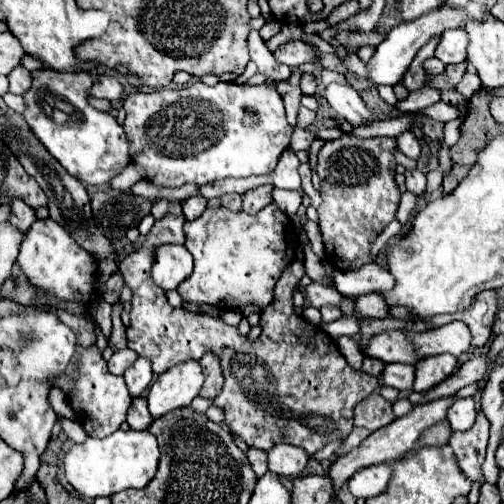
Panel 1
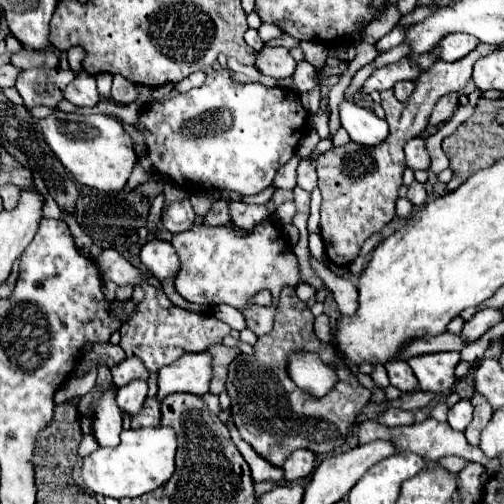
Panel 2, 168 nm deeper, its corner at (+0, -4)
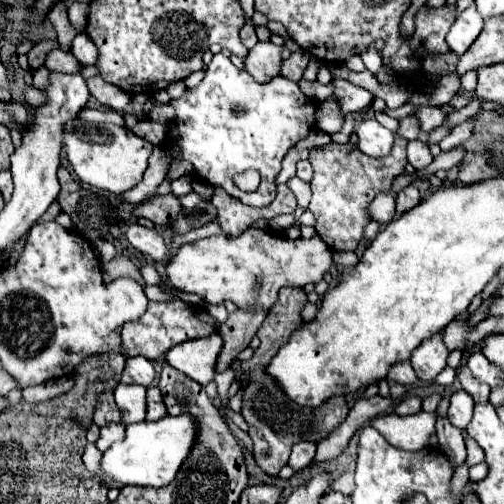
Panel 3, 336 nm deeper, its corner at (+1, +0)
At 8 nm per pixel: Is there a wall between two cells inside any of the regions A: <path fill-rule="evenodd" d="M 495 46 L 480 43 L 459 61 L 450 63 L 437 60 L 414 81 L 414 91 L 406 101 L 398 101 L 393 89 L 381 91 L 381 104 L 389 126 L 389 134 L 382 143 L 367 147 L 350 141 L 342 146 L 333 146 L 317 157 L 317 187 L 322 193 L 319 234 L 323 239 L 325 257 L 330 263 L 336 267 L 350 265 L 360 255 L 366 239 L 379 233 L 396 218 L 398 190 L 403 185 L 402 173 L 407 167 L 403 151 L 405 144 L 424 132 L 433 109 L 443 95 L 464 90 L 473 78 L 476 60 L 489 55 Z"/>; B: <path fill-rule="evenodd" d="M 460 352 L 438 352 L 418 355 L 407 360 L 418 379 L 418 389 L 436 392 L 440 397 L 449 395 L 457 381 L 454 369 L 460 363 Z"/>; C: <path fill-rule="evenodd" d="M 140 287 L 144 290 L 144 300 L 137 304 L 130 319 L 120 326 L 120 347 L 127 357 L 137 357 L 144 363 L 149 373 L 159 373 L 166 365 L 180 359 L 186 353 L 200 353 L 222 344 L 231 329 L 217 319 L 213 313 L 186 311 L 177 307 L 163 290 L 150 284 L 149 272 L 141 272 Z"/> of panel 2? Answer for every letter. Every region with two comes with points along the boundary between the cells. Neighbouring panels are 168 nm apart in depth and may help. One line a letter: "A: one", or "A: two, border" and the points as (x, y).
A: one
B: one
C: one

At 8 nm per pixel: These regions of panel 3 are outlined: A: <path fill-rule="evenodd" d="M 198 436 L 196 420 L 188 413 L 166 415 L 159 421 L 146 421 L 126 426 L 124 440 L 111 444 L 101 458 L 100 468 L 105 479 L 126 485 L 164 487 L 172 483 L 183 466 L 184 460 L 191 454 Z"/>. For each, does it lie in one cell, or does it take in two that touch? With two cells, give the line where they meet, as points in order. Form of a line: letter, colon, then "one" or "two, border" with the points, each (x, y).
A: one

